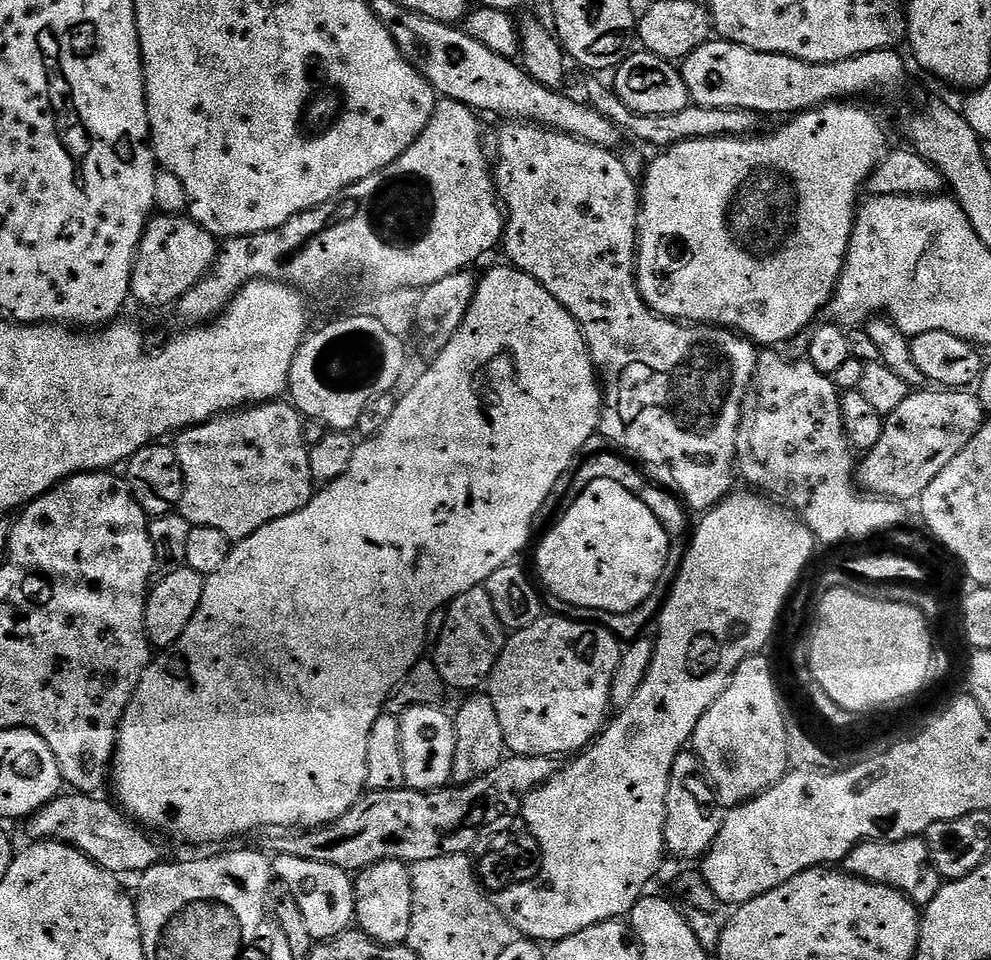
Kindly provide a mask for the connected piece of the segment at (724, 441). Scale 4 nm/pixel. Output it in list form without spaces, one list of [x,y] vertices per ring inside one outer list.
[[[508,122],[496,140],[496,156],[494,152],[494,179],[496,191],[503,207],[506,209],[506,223],[502,249],[508,255],[507,263],[535,278],[558,302],[562,302],[565,310],[579,322],[584,340],[592,355],[592,363],[596,365],[598,379],[602,385],[602,411],[600,414],[599,435],[609,440],[609,445],[623,450],[629,457],[637,461],[645,460],[648,464],[668,464],[668,472],[676,483],[675,491],[681,492],[683,503],[689,509],[697,508],[703,514],[709,508],[716,507],[728,499],[733,491],[732,479],[738,476],[738,445],[742,440],[740,419],[744,416],[744,395],[756,379],[758,348],[746,336],[733,332],[731,328],[722,328],[711,324],[689,324],[677,322],[655,315],[644,303],[636,283],[636,261],[638,259],[638,233],[640,231],[640,194],[641,189],[632,181],[628,168],[616,157],[615,151],[599,148],[577,136],[567,136],[565,132],[554,132],[551,128],[542,128],[538,124],[527,122]]]

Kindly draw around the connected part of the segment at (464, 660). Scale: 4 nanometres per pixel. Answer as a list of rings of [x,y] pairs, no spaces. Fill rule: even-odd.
[[[481,586],[466,590],[466,594],[462,594],[448,605],[444,625],[442,626],[442,634],[434,641],[434,648],[436,648],[436,656],[434,655],[436,669],[438,674],[442,674],[444,683],[449,689],[472,688],[468,690],[476,690],[479,689],[476,688],[479,684],[481,687],[487,681],[494,670],[500,651],[504,648],[500,619],[498,614],[494,614],[494,602],[490,602],[487,587]]]

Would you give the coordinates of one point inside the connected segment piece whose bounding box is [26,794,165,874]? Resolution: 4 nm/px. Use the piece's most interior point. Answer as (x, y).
(103, 832)

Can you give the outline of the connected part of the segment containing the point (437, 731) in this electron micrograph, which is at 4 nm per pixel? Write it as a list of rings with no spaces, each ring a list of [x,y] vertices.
[[[414,706],[399,715],[404,782],[415,792],[432,792],[445,787],[452,779],[456,726],[453,717],[442,709],[440,706]]]

